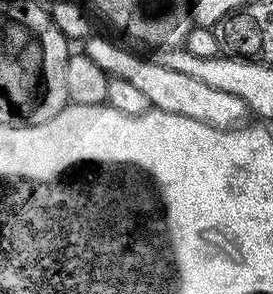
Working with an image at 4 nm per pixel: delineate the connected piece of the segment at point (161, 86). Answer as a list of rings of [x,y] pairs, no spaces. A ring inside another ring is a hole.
[[[93,36],[83,43],[82,52],[102,72],[106,72],[109,78],[126,80],[134,84],[146,96],[149,107],[161,110],[162,112],[174,112],[178,116],[190,116],[190,120],[198,120],[202,124],[210,124],[219,130],[231,130],[245,125],[250,111],[248,106],[238,96],[230,92],[221,92],[206,84],[206,80],[197,80],[195,76],[186,76],[186,72],[178,72],[171,64],[164,66],[160,62],[151,62],[108,38]]]

